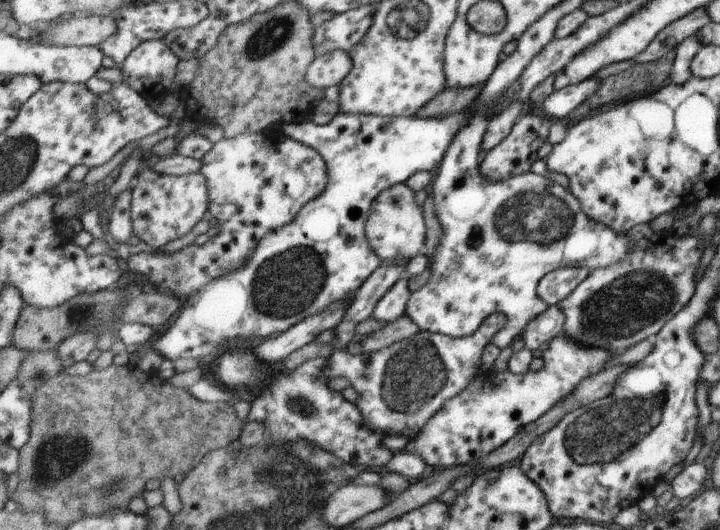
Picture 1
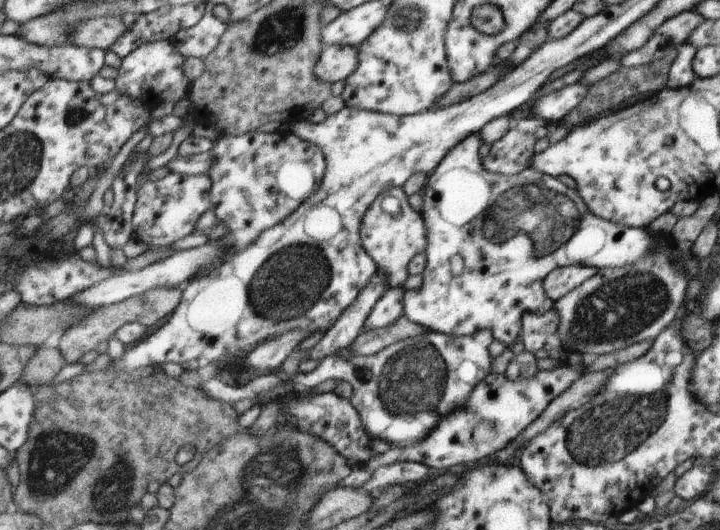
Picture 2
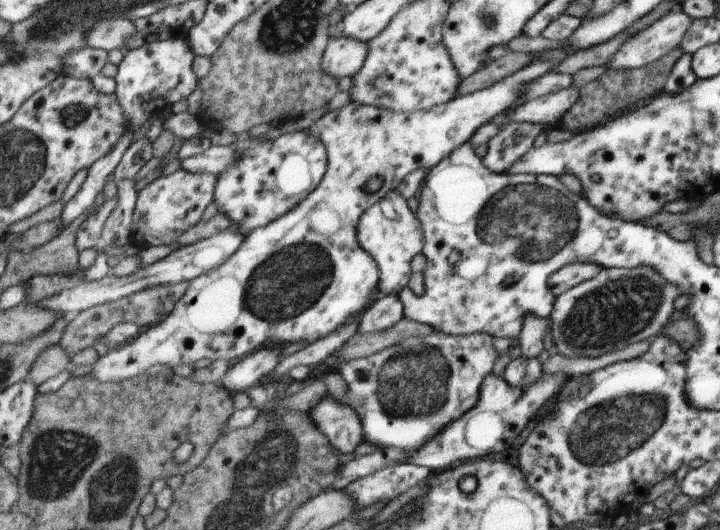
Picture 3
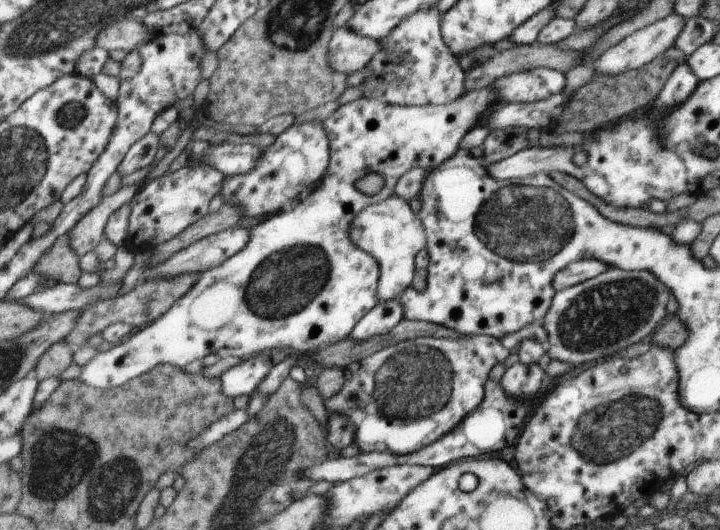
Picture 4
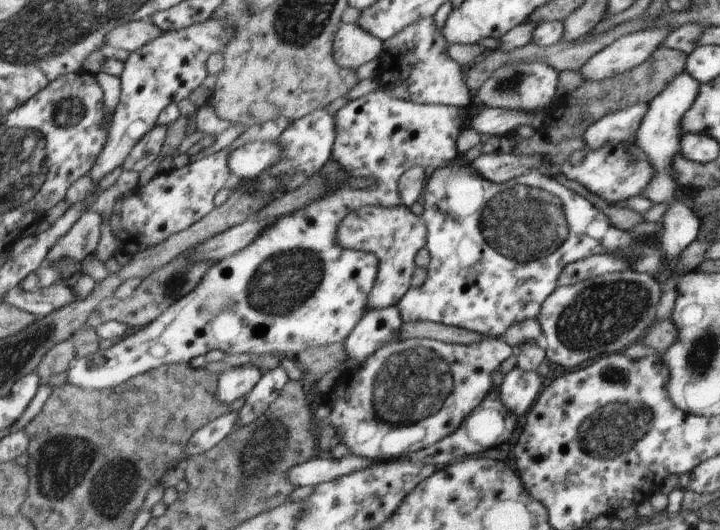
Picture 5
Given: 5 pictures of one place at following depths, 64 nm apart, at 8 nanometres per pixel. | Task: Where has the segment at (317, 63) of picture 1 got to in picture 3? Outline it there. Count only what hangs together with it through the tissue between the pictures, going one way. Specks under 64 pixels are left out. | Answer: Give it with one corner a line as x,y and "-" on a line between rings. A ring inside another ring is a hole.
335,37
330,40
322,59
322,66
332,77
354,77
364,66
369,54
367,42
349,37

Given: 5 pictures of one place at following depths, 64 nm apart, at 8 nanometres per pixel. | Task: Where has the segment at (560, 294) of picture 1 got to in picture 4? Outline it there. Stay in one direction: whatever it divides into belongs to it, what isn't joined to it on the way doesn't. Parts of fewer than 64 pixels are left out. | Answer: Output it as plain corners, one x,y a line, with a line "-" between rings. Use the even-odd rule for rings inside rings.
579,260
570,263
568,267
562,268
554,276
553,287
555,292
560,292
565,288
580,284
585,280
601,275
602,272
609,270
610,266
601,260

